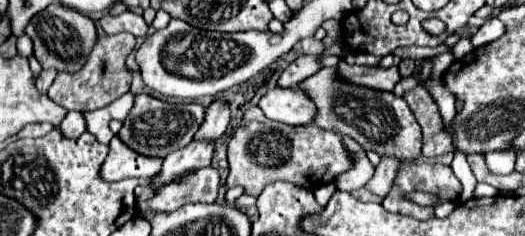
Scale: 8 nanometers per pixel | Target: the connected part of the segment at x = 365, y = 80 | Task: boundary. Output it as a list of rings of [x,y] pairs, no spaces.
[[[344,57],[336,65],[336,73],[344,77],[344,81],[352,81],[352,85],[364,85],[368,89],[384,89],[392,91],[394,85],[400,81],[398,67],[380,69],[380,67],[362,67],[362,65],[348,65]]]

